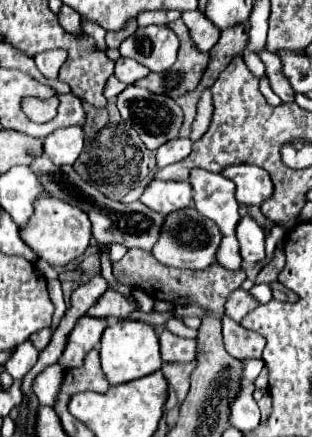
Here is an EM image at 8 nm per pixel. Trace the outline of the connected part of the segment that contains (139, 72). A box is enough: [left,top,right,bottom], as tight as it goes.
[115,56,149,84]

